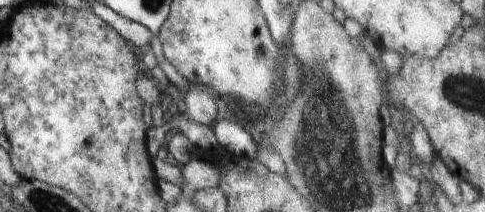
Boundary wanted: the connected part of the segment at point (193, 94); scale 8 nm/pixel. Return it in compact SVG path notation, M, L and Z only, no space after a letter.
M190 84L185 92L186 115L189 119L198 125L211 126L218 116L219 103L215 103L218 96L200 84Z

